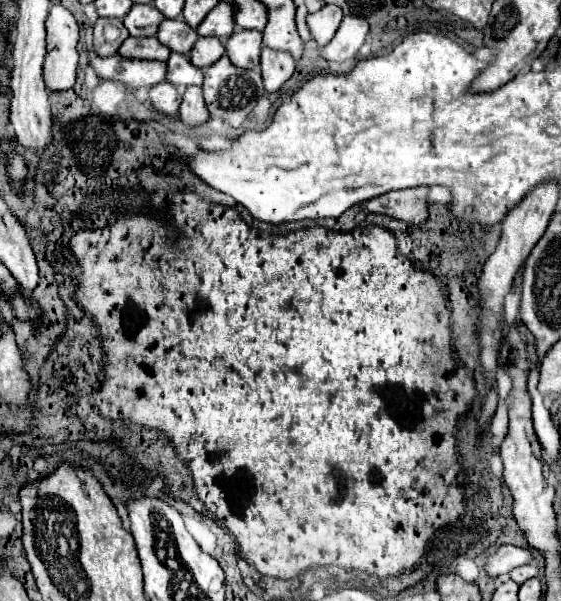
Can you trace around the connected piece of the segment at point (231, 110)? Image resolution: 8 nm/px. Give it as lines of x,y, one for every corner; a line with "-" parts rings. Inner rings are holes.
227,56
219,58
213,66
205,68
205,80
203,80
203,86
201,88
203,88
205,108
209,110
211,118
221,118
229,126
233,126
233,128
239,128
241,124
245,124
245,120
249,118
249,114
255,108
257,100
265,92
259,70
243,70
243,68
237,68
237,66
233,66
229,62

